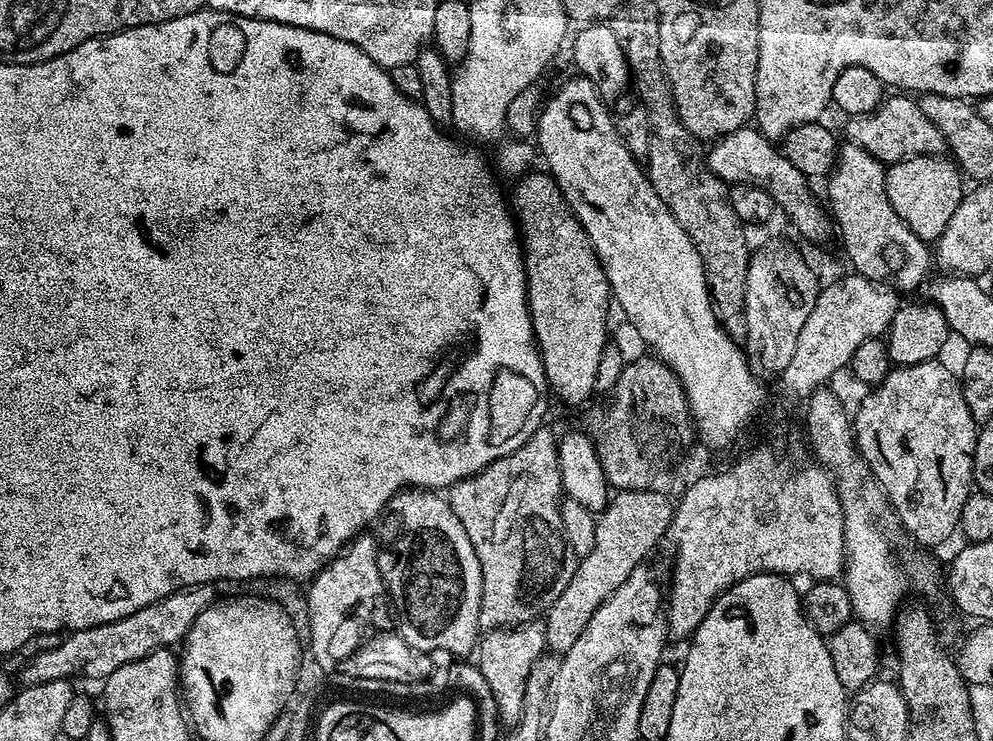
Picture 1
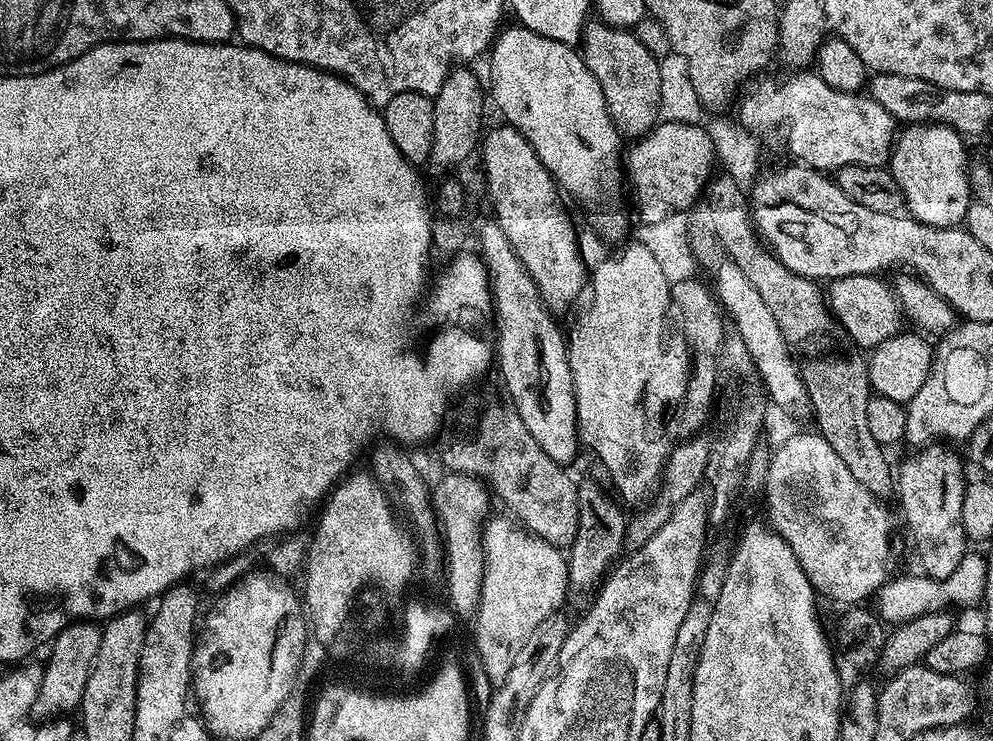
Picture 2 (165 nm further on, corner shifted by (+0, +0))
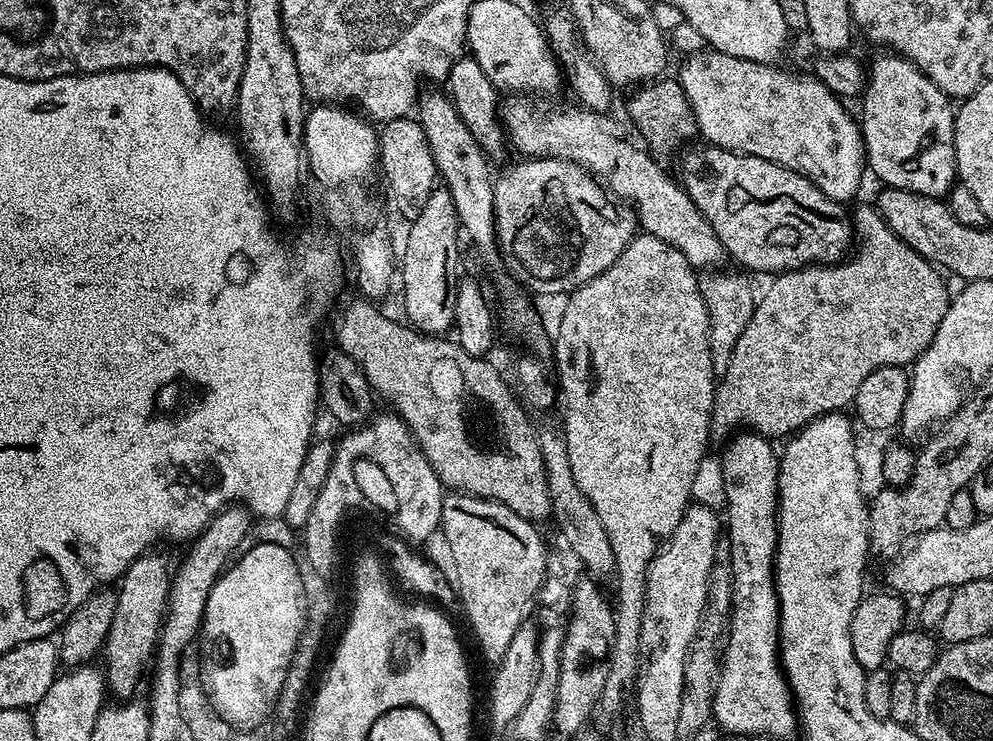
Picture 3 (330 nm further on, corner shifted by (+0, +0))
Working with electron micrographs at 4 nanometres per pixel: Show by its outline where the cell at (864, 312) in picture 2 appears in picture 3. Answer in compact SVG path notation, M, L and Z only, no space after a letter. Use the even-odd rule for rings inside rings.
M871 203L868 204L862 205L850 216L854 236L858 241L854 248L854 252L857 252L856 257L853 255L839 264L814 264L806 268L793 268L791 272L779 273L773 279L776 281L765 290L764 297L761 295L757 299L756 309L752 312L750 322L746 322L746 330L742 330L742 338L738 338L738 346L734 346L734 354L730 354L730 366L726 366L722 379L716 385L716 403L712 406L710 431L713 437L728 438L737 430L744 429L769 438L784 435L787 437L803 428L805 424L809 424L817 416L840 412L847 404L849 407L855 401L858 386L862 386L862 382L866 382L866 378L870 378L874 370L882 366L911 365L932 344L936 328L942 322L950 303L950 291L948 292L943 280L945 277L938 271L937 265L930 263L925 256L920 256L906 242L902 242L902 238L898 238L898 234L894 234L894 230L890 230L888 223L880 217L879 211Z

